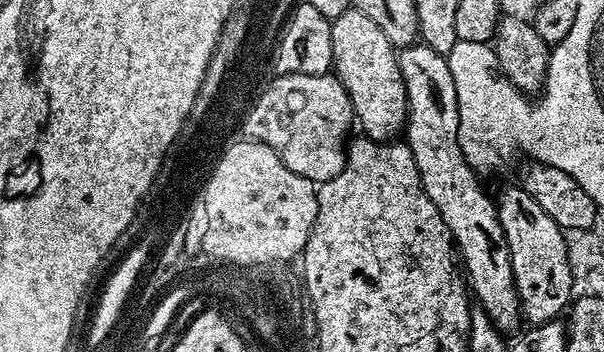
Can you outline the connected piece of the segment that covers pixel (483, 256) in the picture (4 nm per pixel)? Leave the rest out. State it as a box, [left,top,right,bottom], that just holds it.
[397,44,523,332]

